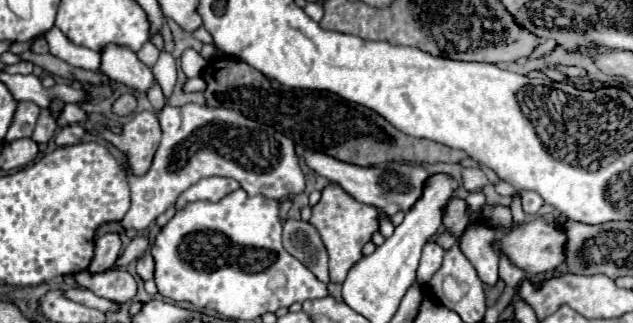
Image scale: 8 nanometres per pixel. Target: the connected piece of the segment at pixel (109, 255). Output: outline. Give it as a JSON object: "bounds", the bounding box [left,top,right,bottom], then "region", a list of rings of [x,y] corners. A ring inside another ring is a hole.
{"bounds":[90,233,120,273],"region":[[[106,233],[95,240],[94,257],[90,263],[90,271],[99,273],[114,265],[120,255],[120,237],[116,233]]]}

